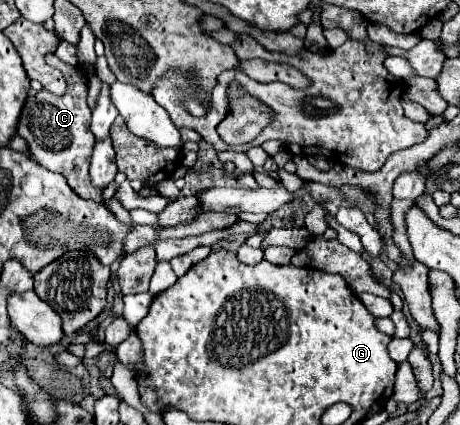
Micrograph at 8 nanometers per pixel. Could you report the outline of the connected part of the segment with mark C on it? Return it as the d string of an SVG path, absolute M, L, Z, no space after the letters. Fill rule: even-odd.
M47 54L45 60L63 72L63 76L67 80L67 90L63 96L55 96L47 90L37 92L35 100L33 100L33 108L37 110L39 116L35 116L31 112L31 108L25 106L25 110L21 114L21 122L17 124L17 134L21 138L25 138L27 148L29 148L29 156L37 164L41 164L43 168L63 174L77 196L81 196L85 200L103 202L101 200L103 190L93 188L93 184L89 182L89 160L91 160L91 152L93 152L95 142L93 142L93 134L89 130L91 110L85 102L87 100L87 78L83 76L79 66L65 64L55 54ZM25 120L29 120L29 122L25 124Z

